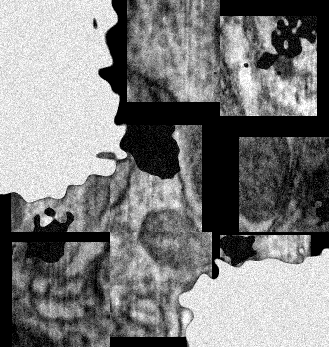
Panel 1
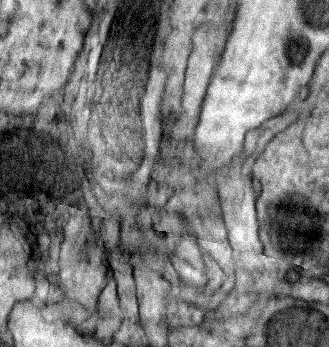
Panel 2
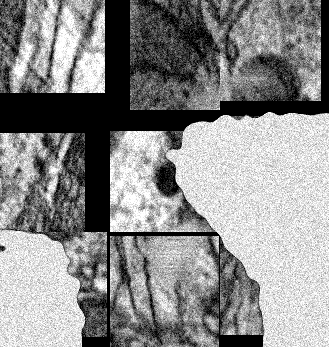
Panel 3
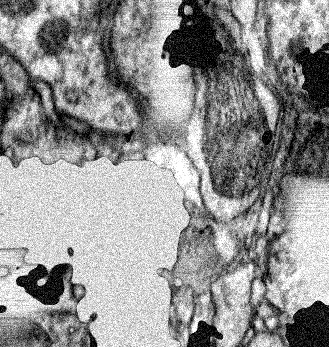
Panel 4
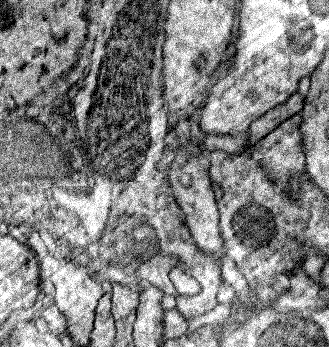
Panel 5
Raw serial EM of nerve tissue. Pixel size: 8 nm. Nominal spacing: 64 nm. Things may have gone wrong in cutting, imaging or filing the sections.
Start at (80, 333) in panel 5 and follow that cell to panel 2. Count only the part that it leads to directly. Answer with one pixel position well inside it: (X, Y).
(81, 276)

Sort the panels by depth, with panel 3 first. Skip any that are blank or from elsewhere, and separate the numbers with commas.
3, 2, 5, 4, 1

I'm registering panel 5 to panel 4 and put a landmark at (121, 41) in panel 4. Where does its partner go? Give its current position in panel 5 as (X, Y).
(228, 35)

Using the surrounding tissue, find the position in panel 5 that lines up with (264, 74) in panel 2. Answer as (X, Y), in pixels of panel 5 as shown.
(268, 64)

